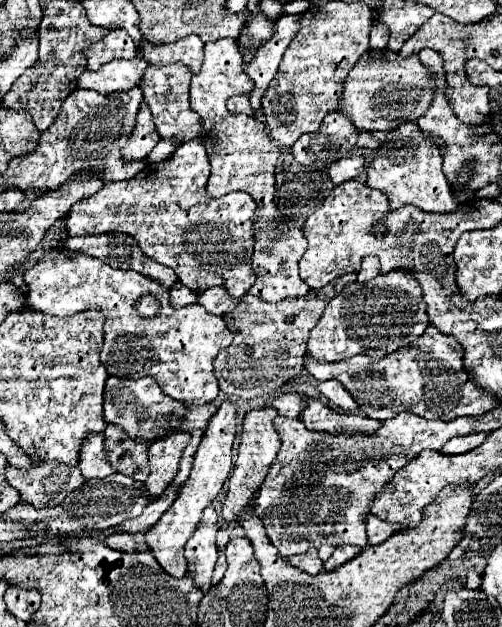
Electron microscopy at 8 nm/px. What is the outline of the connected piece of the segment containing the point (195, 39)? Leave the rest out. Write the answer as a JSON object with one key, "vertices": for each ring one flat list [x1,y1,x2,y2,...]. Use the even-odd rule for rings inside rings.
{"vertices":[[188,35,166,45,152,45,148,41,140,43,140,51,148,63,184,63,192,73,196,73,202,65,202,47,204,43,198,35]]}

